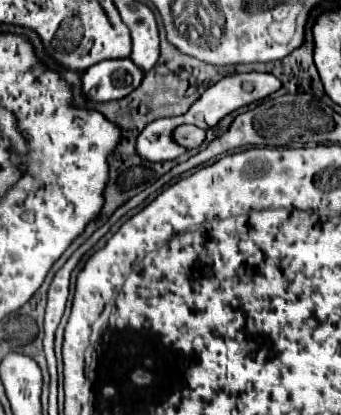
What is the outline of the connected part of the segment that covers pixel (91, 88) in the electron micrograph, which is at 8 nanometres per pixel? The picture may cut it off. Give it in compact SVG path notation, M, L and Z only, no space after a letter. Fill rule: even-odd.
M129 57L101 61L83 75L83 91L91 101L113 101L135 91L145 73L133 67Z

